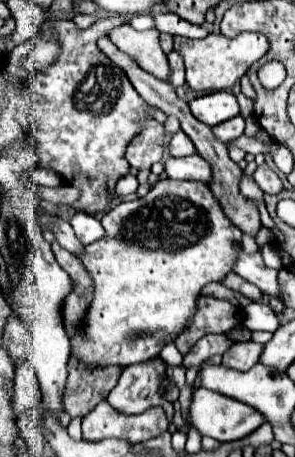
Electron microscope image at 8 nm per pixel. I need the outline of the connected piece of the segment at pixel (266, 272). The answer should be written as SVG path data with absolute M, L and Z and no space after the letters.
M241 249L239 255L237 255L233 271L239 277L243 277L245 281L257 285L263 293L269 293L269 295L275 295L275 297L279 295L279 289L277 289L277 271L265 267L261 251L247 253L245 249Z

